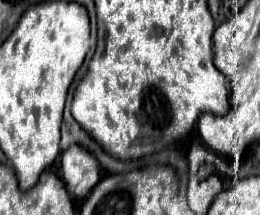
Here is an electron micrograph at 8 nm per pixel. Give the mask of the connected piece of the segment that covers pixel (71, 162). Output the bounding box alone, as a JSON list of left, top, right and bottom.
[61,145,101,199]

